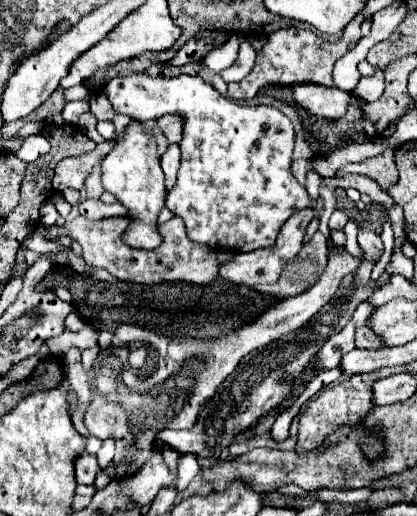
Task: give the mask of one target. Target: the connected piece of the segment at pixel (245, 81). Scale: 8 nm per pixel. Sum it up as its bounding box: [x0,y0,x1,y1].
[228,18,360,100]

